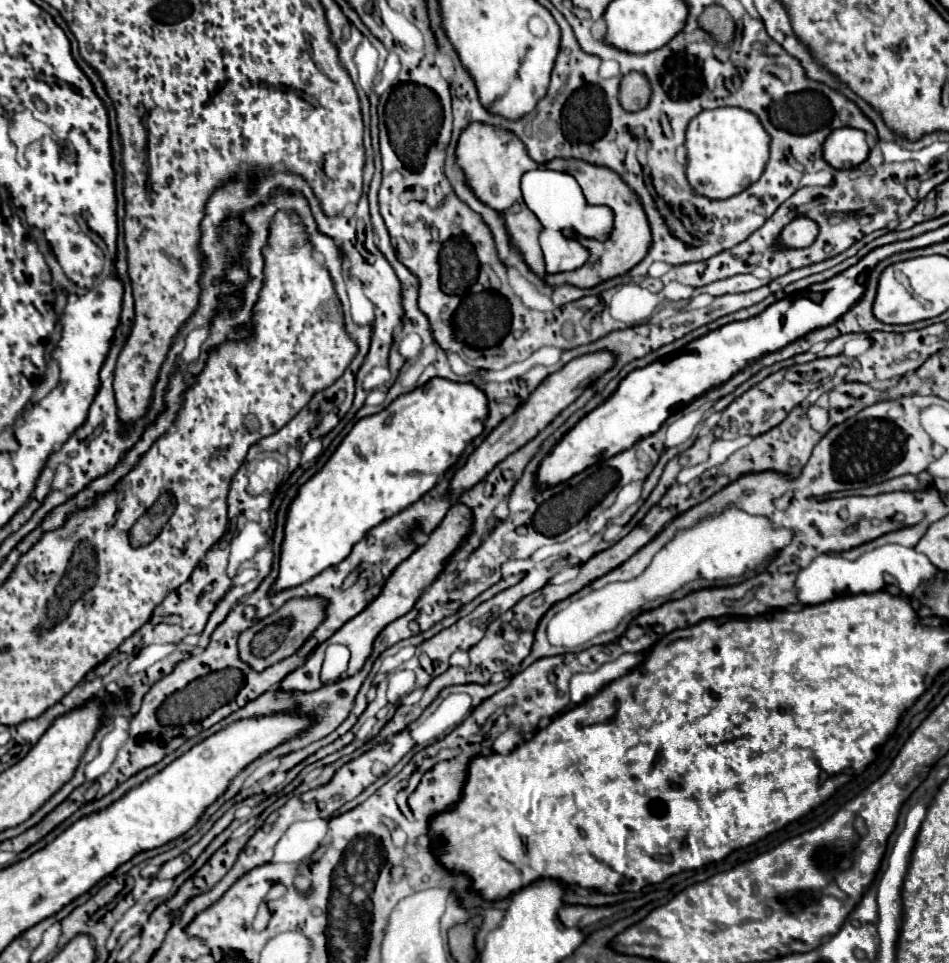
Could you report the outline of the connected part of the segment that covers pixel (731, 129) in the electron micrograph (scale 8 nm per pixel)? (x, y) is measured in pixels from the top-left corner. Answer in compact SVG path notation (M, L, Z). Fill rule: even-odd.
M738 106L704 110L688 124L686 176L696 194L724 200L754 184L770 158L770 134L750 110Z

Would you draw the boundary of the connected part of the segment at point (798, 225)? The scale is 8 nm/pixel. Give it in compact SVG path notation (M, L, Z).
M806 216L794 218L780 234L778 244L782 248L806 248L818 236L818 224Z

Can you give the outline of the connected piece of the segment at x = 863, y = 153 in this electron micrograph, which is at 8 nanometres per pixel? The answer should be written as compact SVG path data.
M838 128L824 142L824 160L836 170L856 168L870 154L866 134L858 128Z

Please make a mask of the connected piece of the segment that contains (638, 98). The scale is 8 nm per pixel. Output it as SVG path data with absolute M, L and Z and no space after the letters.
M628 72L620 84L620 104L628 112L638 112L650 102L650 82L640 72Z

